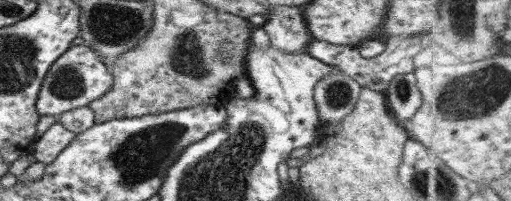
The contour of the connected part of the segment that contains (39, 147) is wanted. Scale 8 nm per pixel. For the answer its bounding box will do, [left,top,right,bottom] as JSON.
[31,122,76,163]

